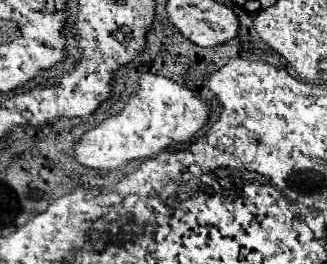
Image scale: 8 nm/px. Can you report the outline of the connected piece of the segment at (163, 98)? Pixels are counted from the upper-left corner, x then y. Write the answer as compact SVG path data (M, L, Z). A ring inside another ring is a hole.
M140 73L138 91L130 95L122 113L104 119L98 127L86 131L70 145L74 161L90 169L116 169L132 159L146 159L158 155L172 143L190 139L208 119L208 103L198 93L180 87L172 79L152 73Z

